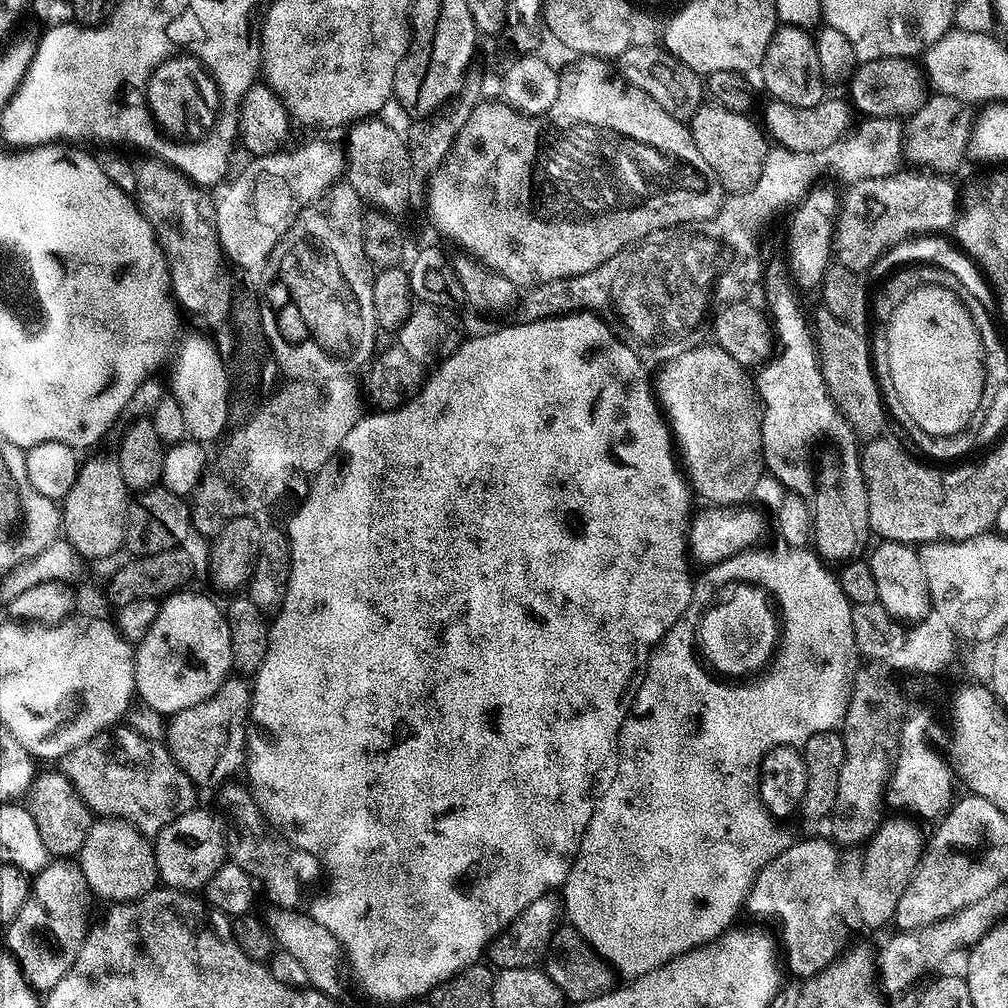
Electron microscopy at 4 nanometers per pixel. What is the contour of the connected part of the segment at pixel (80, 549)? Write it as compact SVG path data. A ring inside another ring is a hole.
M96 456L93 460L84 460L80 471L76 474L74 486L70 486L70 494L66 494L62 501L62 536L68 540L70 546L83 557L85 561L104 560L116 551L124 548L124 535L128 521L128 506L130 490L126 482L122 482L122 474L118 470L115 459L102 460Z

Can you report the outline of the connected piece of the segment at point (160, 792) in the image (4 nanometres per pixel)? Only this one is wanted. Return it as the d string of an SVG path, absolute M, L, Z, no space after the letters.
M127 726L99 732L90 742L74 746L60 757L58 768L97 817L125 820L149 838L198 804L196 785L176 765L167 747L161 741L142 738Z

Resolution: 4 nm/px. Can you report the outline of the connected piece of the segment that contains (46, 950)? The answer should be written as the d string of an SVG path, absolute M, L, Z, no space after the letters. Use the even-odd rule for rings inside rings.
M52 858L41 872L35 873L30 884L30 906L18 910L18 914L6 926L6 947L20 963L25 980L37 993L47 994L74 966L78 950L90 927L88 915L92 912L94 897L92 888L82 874L79 859Z

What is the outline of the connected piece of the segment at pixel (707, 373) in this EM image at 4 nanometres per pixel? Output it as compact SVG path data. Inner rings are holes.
M705 342L668 361L654 376L654 396L666 417L682 471L691 491L712 506L740 506L753 495L765 471L762 450L761 405L749 369L743 368L715 342Z

